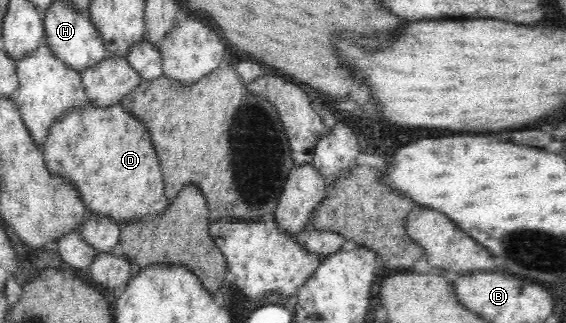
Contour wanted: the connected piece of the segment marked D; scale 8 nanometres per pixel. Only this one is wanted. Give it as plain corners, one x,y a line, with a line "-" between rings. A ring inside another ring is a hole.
92,103
83,104
73,111
66,111
51,127
48,140
44,143
43,159
52,176
62,176
79,193
80,201
88,213
112,218
118,225
124,226
129,220
144,219
150,215
162,215
168,206
164,197
163,177
156,158
155,148
151,144
147,126
121,104
111,107
96,107

